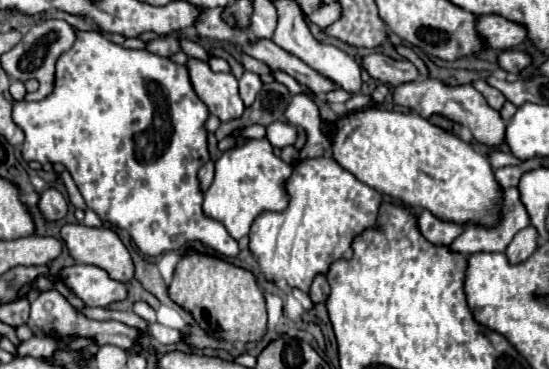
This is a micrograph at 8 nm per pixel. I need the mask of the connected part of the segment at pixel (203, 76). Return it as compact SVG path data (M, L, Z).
M190 59L186 65L196 95L206 103L212 115L222 123L242 117L246 107L238 95L238 81L232 73L214 73L200 59Z

